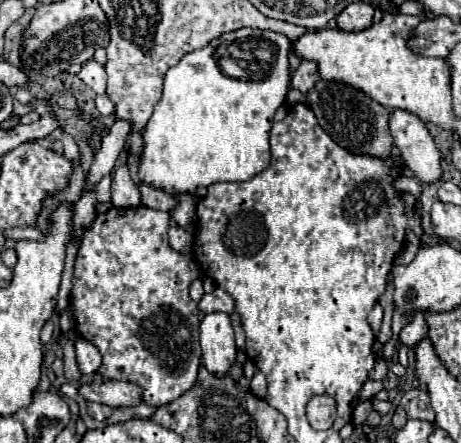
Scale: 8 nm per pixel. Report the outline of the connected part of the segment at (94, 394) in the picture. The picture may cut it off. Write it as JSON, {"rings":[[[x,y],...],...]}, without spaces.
{"rings":[[[106,380],[100,386],[98,384],[82,384],[78,388],[78,394],[84,396],[88,402],[100,402],[108,404],[112,408],[120,406],[136,406],[140,404],[142,390],[130,382],[116,382],[116,380]]]}

